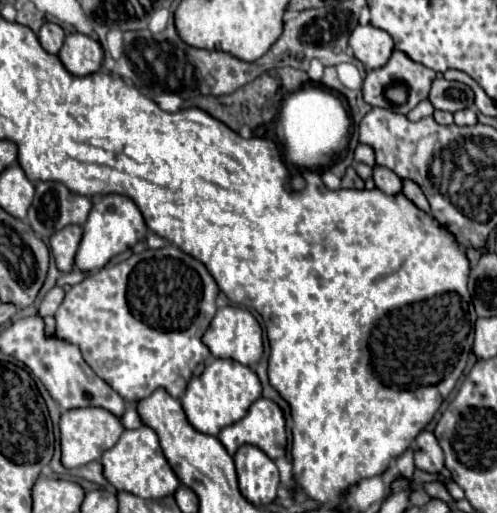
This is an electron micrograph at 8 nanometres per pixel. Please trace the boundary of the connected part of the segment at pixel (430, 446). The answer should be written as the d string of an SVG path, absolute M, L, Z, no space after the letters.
M422 431L416 437L416 451L414 451L414 463L418 469L428 473L440 473L444 469L444 455L442 449L430 431Z

